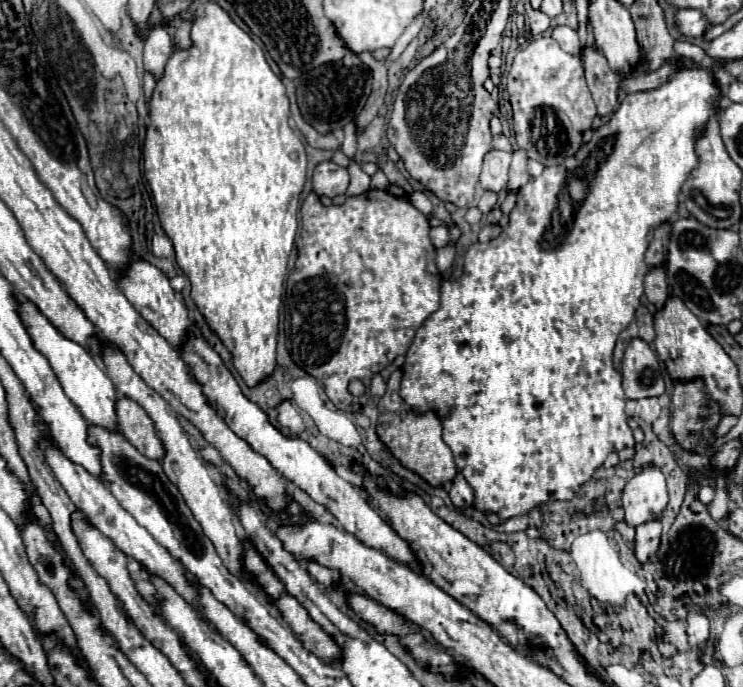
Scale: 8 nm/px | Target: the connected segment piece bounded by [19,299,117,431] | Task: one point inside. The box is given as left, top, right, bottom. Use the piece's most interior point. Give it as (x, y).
(84, 382)

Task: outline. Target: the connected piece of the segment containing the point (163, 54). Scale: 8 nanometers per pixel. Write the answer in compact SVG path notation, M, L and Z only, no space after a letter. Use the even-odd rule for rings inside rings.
M155 27L145 39L145 51L143 51L143 63L145 71L151 73L155 79L163 77L163 69L167 65L167 59L173 51L173 39L165 27Z

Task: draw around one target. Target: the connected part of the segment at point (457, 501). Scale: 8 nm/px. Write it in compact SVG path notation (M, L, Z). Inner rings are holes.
M459 473L459 475L455 477L455 481L451 483L451 487L449 487L449 497L451 497L453 505L459 507L459 509L467 509L467 507L473 505L473 491L471 491L469 483L463 479L461 473Z

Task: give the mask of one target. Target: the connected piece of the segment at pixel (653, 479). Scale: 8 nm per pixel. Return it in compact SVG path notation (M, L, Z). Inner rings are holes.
M653 465L643 467L623 489L625 523L637 527L651 519L661 519L667 507L665 477Z

